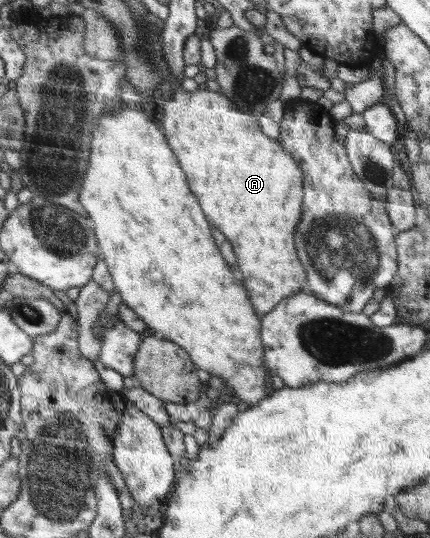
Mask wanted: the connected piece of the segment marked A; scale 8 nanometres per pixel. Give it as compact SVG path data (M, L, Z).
M180 88L165 102L163 118L162 112L157 115L173 154L189 170L189 186L201 198L209 222L237 246L237 262L249 286L249 298L256 315L264 317L284 298L297 294L305 282L293 242L303 202L300 166L261 130L257 119L237 110L220 91L183 92Z

